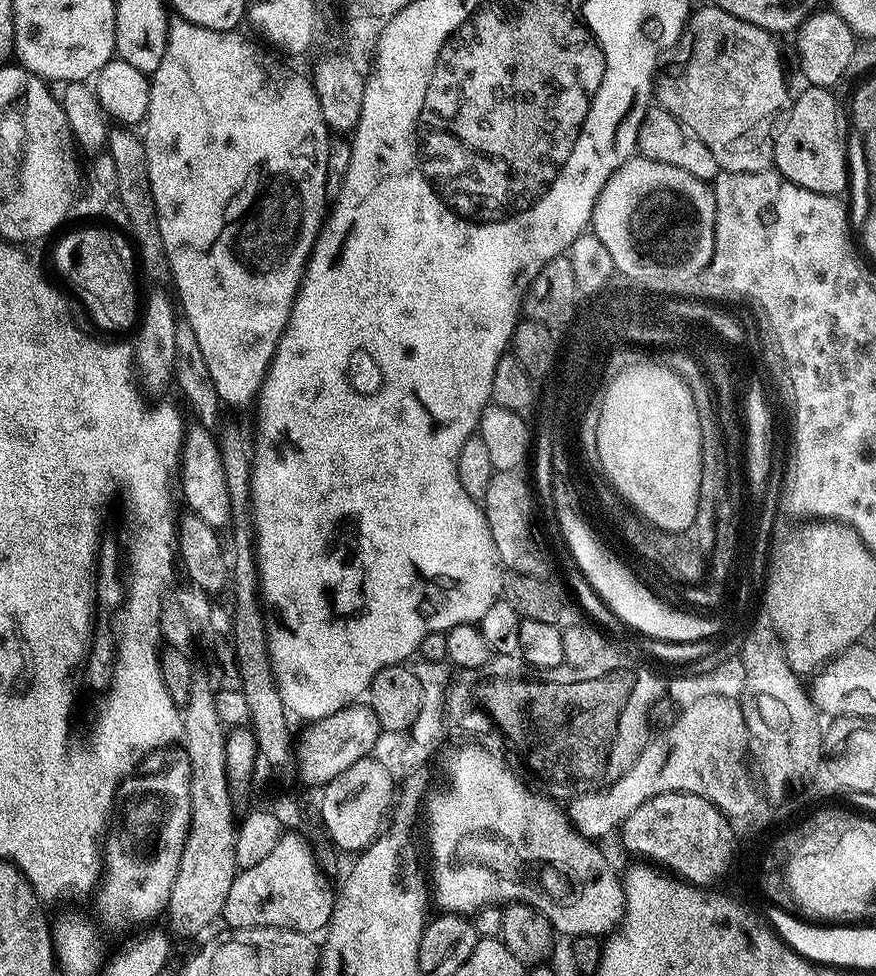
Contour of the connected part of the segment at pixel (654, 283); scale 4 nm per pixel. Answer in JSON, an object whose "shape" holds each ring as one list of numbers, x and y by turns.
{"shape":[[637,154,615,172,610,182,606,182,602,194,598,196,590,228,602,246,610,250,615,271,628,272,628,276,635,276,641,283,672,298,675,292,692,288,704,272,704,267,711,262,715,213,714,194,705,181,694,178,694,174,686,174,686,170,678,170,678,166]]}

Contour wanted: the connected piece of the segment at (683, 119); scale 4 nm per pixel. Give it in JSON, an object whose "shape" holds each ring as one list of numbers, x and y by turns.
{"shape":[[715,6,697,7,687,31,692,32,692,49,673,76,655,81,655,103,706,142,723,171,769,171,774,129,790,104,777,37]]}

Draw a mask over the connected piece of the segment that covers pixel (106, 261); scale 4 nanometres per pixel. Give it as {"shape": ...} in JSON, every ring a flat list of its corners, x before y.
{"shape":[[76,228,73,232,66,233,57,242,56,249,52,252,52,260,98,327,105,328,108,332,120,332,132,323,137,323,137,277,132,277,132,272,124,265,119,250,112,245,111,238,102,229]]}

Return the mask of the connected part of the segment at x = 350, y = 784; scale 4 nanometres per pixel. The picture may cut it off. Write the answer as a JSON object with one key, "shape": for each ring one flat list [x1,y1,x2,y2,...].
{"shape":[[365,758,354,762,354,766,342,770,338,778,323,785,318,811,323,831,341,853,359,854,371,844,377,832,377,820,384,804,390,798,394,781,393,769,388,769,380,760]]}

